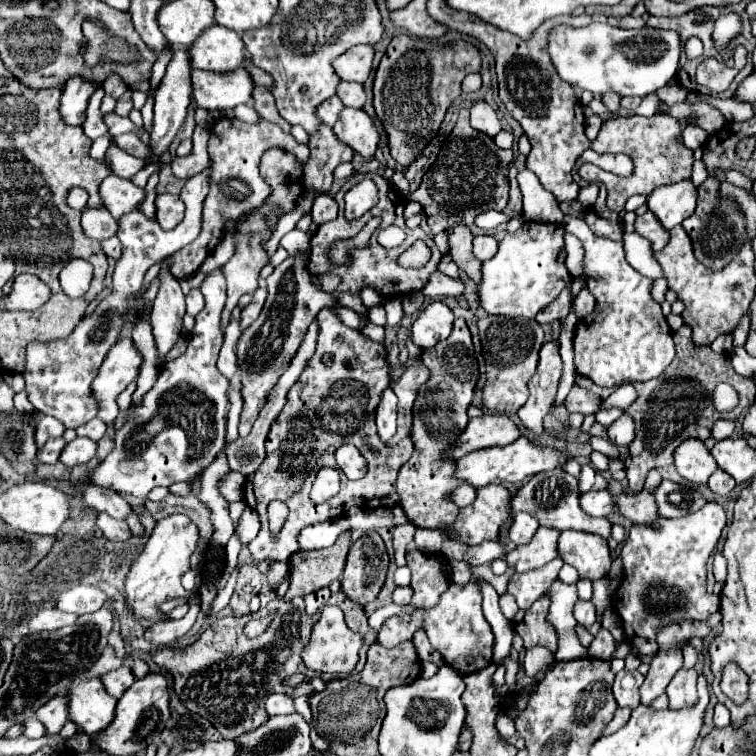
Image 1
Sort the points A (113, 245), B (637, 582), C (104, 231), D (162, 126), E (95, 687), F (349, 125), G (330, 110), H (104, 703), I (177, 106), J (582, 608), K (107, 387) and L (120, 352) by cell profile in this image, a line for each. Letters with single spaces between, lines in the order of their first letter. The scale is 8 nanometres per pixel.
A
B
C
D I
E H
F
G
J
K L

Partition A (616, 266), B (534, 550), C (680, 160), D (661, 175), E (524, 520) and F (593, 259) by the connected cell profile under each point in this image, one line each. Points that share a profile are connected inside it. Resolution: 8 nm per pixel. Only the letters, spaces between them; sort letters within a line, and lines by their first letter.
A F
B
C D
E

